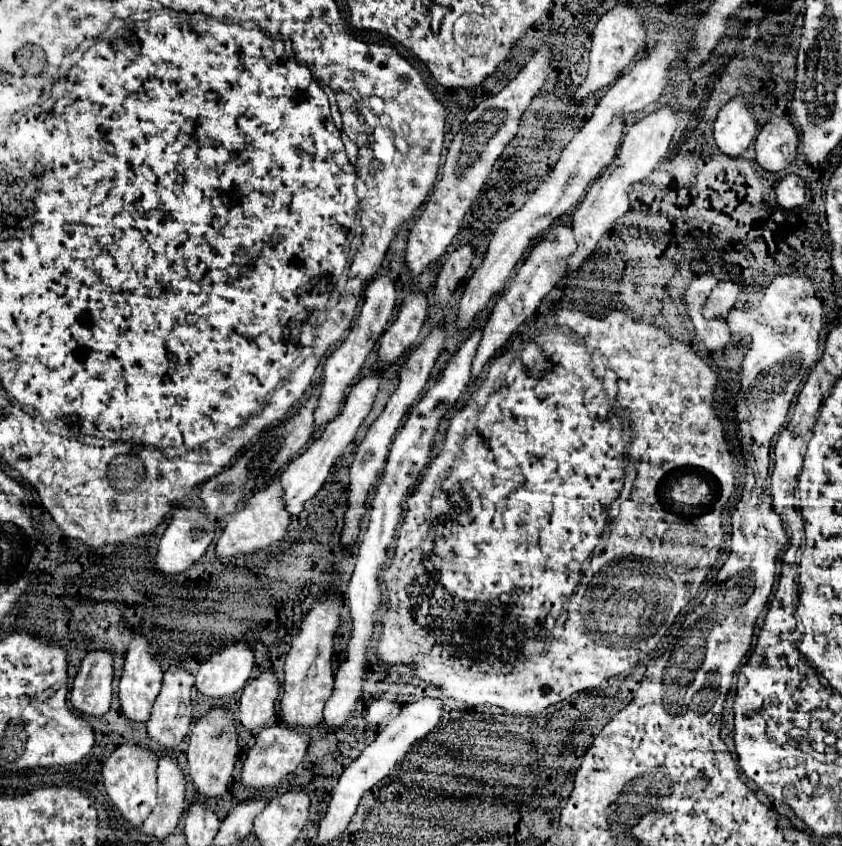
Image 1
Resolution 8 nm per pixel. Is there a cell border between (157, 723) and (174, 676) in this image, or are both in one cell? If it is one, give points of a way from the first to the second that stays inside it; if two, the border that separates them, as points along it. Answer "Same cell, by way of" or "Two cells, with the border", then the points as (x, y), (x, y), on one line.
Same cell, by way of (164, 700)

